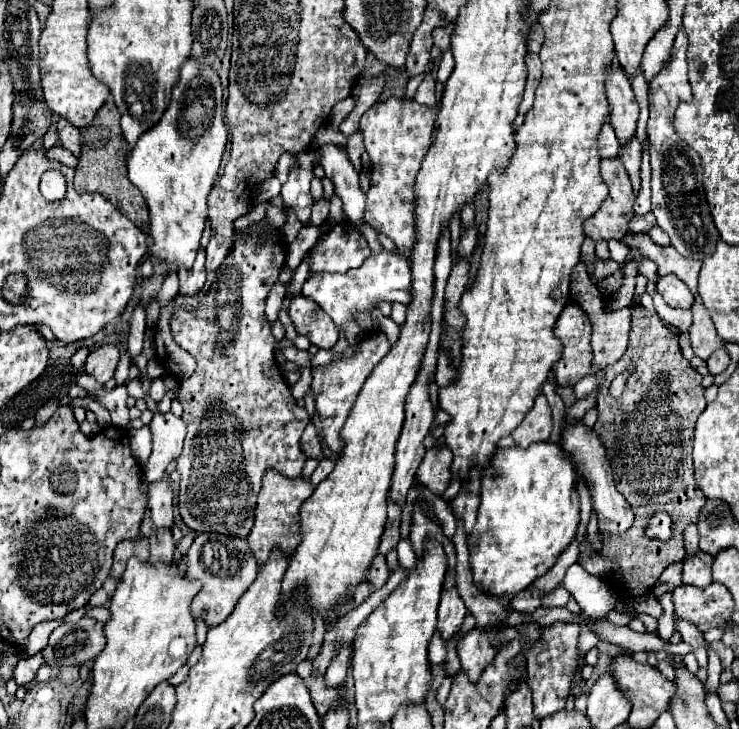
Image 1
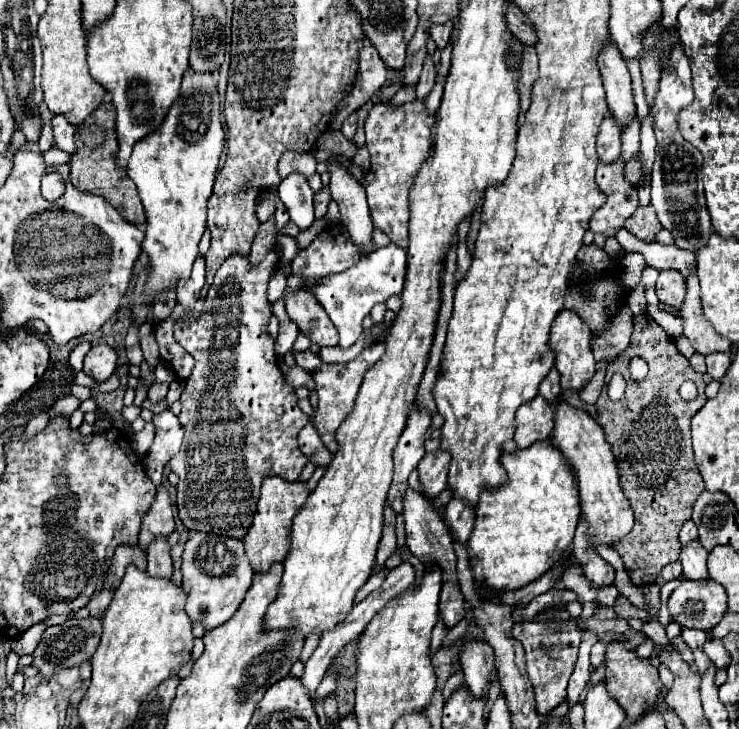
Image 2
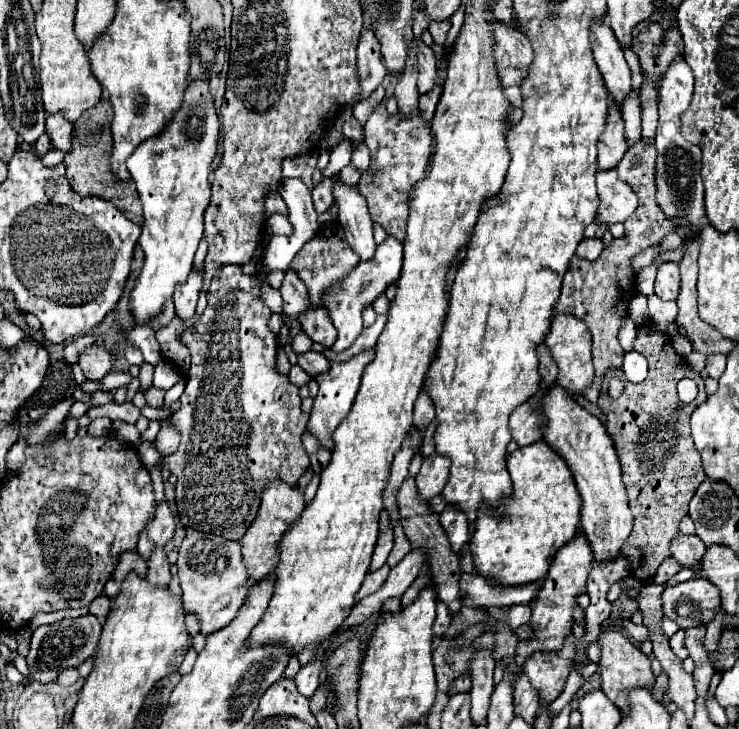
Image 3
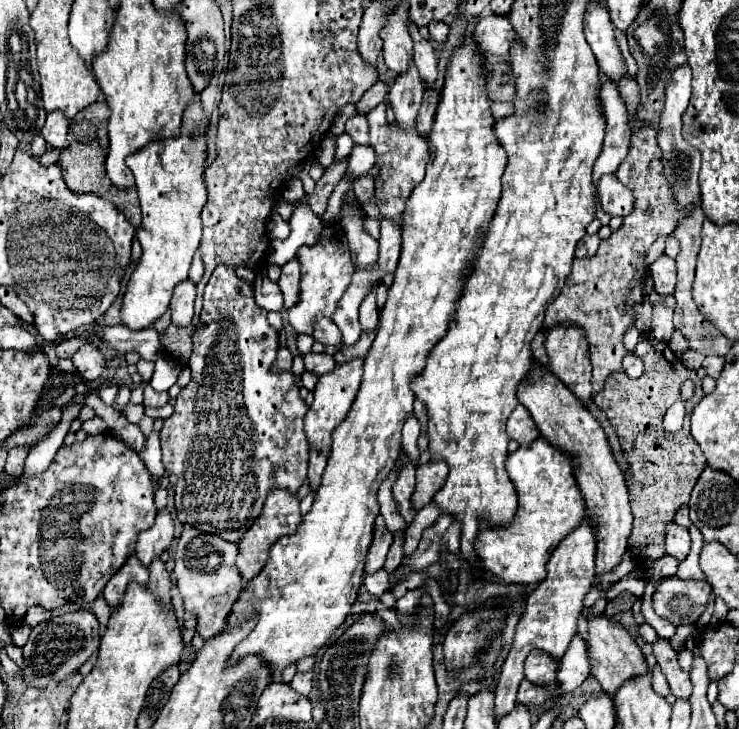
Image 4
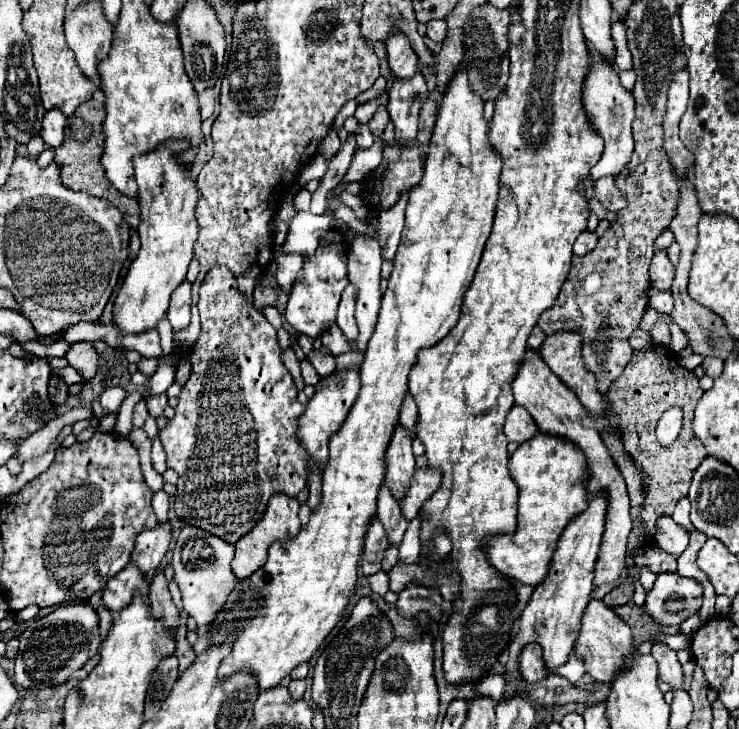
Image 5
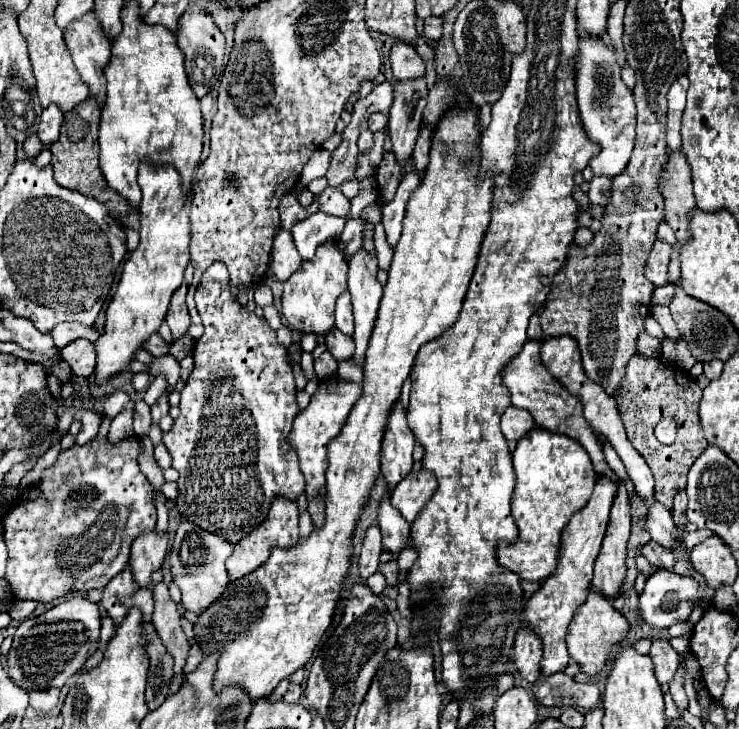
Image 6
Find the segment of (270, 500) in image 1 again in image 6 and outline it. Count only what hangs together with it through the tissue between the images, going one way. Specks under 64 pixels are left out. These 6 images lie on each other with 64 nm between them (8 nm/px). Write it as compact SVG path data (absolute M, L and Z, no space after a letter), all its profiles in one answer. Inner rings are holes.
M278 498L270 512L268 512L268 518L252 532L248 534L244 540L240 540L236 546L234 546L234 552L232 556L226 560L226 570L230 574L232 580L236 578L242 578L246 576L248 572L254 572L258 566L262 566L262 562L268 560L270 556L270 550L274 546L278 548L290 548L290 546L296 546L298 544L298 506L296 502L292 500L286 500L286 498Z

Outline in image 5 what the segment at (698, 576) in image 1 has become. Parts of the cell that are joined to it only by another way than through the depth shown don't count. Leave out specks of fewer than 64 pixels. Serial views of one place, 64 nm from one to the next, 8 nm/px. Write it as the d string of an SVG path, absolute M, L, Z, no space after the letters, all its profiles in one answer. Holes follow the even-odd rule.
M666 514L658 516L656 520L656 536L654 536L654 542L670 552L672 556L680 556L686 546L688 546L688 532L684 528L680 528L678 524L674 524L674 520Z

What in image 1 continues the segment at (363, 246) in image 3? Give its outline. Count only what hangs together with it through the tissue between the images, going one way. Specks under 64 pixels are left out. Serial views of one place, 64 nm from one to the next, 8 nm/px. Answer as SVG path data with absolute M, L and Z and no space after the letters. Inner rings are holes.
M326 144L322 150L322 166L326 170L326 176L334 184L334 194L342 200L346 222L352 224L356 230L360 224L366 224L364 220L364 206L366 206L366 194L362 192L358 184L358 172L350 164L348 156L334 144Z

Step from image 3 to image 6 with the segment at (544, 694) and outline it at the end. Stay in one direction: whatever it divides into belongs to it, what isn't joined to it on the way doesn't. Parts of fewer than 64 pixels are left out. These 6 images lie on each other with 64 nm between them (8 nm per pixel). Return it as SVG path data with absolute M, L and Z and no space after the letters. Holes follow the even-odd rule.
M520 628L514 642L514 664L518 672L534 684L540 678L540 658L542 658L542 642L528 628Z

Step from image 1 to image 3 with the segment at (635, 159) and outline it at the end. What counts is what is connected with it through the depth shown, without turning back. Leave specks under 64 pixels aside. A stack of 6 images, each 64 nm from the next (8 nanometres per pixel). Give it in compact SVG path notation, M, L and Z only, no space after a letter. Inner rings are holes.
M632 90L626 100L622 102L622 118L626 122L626 138L628 138L628 144L638 140L640 138L640 132L642 132L642 104L640 104L640 92L638 90Z

